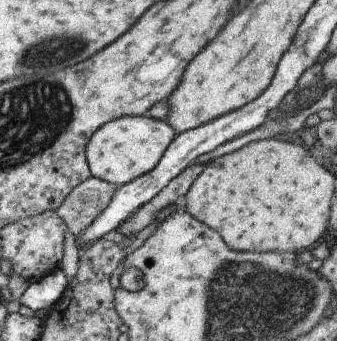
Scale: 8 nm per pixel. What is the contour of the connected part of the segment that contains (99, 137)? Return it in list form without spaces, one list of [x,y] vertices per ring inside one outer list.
[[[121,116],[104,123],[89,139],[85,155],[91,176],[122,186],[151,171],[175,136],[176,131],[163,120],[145,116]]]

